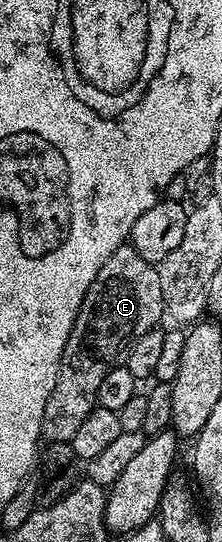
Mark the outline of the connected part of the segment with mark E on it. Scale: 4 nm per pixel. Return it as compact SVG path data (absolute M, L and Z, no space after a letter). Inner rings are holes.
M132 245L115 249L111 257L107 257L103 269L99 269L99 277L91 281L91 289L83 297L83 305L75 317L75 325L71 329L71 337L67 337L67 345L63 349L63 357L59 365L59 373L55 377L55 389L51 389L51 397L47 397L47 409L43 409L41 422L42 436L50 443L72 443L75 432L87 413L97 406L97 390L99 381L111 373L111 369L122 366L128 360L129 348L143 333L154 330L157 323L165 315L163 289L159 286L159 273L154 264L143 261Z

